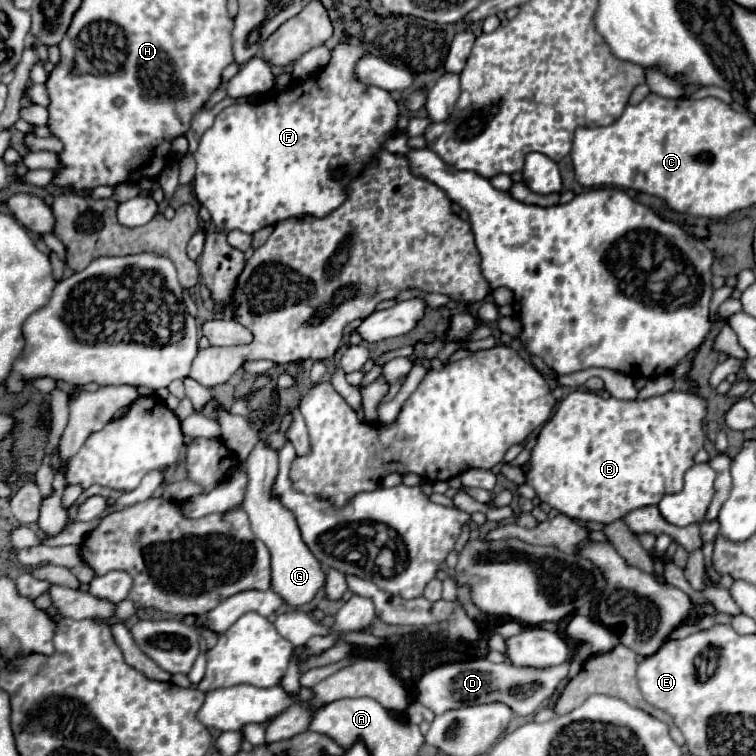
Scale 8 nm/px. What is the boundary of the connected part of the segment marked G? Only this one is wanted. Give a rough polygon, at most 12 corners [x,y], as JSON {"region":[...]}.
{"region":[[278,454],[246,462],[242,508],[272,554],[272,590],[302,606],[324,584],[298,524],[270,498]]}

